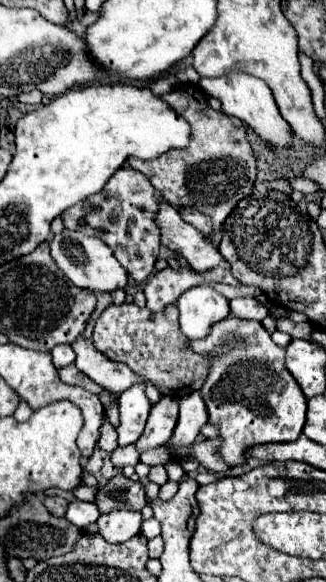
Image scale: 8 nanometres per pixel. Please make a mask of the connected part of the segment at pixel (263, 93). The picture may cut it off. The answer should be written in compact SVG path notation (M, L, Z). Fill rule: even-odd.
M236 68L234 72L228 72L226 76L220 76L220 78L200 78L200 86L208 92L208 96L218 98L222 102L222 112L226 112L228 116L240 118L244 124L254 128L254 132L268 144L274 144L280 148L290 144L290 126L280 116L278 106L274 104L272 92L264 80Z

